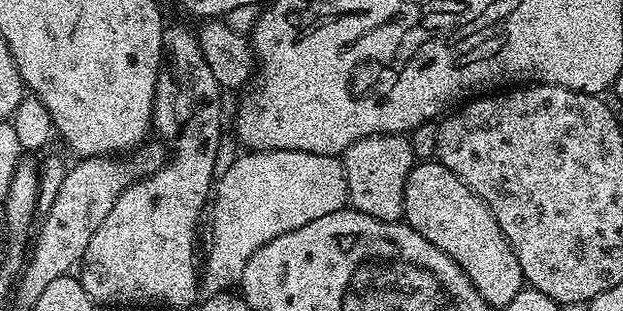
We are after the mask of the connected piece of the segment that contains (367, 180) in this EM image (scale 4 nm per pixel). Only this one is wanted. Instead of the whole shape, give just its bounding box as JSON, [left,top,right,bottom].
[341,133,417,221]

